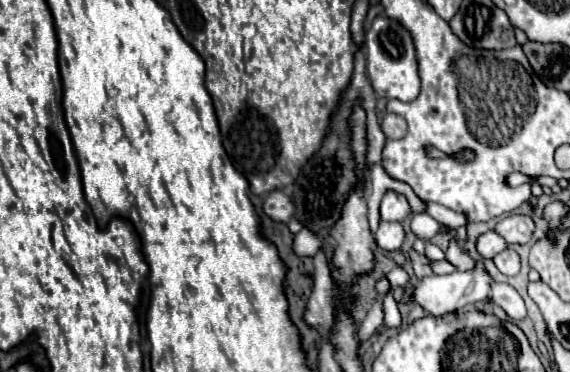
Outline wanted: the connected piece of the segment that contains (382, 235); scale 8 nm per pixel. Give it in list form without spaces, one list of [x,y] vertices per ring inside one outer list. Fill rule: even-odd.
[[[380,222],[378,226],[378,232],[376,232],[376,244],[382,248],[382,250],[388,250],[388,252],[396,252],[400,250],[404,242],[404,230],[402,230],[402,224],[400,222]]]

